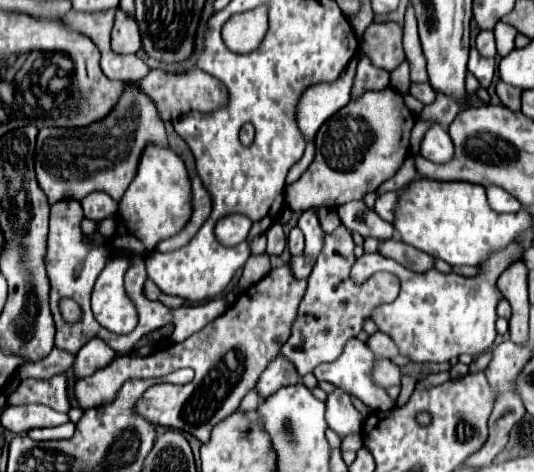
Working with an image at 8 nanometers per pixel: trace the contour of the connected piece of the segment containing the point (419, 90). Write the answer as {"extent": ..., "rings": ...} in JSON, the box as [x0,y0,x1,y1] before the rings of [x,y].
{"extent":[409,83,436,105],"rings":[[[412,83],[409,92],[424,105],[432,103],[436,98],[436,93],[429,83]]]}

